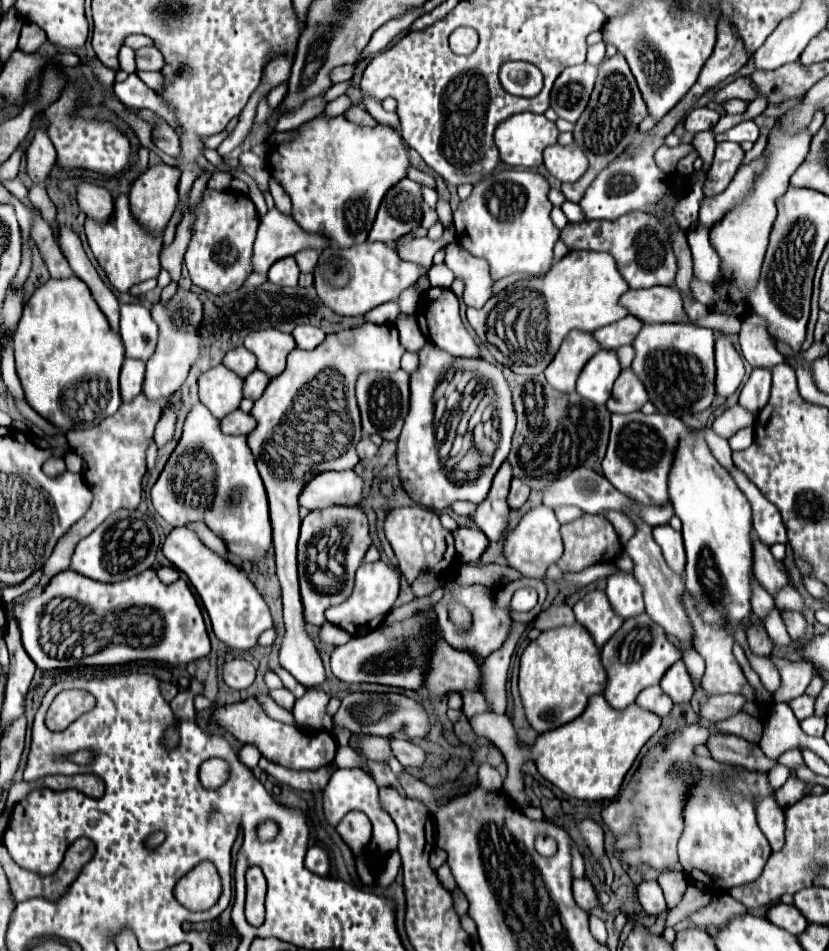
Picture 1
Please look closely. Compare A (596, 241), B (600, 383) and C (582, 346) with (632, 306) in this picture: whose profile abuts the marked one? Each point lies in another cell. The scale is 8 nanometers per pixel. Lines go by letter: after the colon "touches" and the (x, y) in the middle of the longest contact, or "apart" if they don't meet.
A: touches (650, 287)
B: apart
C: apart

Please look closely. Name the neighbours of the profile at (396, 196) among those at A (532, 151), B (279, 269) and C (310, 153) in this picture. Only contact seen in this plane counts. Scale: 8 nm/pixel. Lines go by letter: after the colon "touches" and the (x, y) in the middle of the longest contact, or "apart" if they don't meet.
A: apart
B: apart
C: touches (394, 185)

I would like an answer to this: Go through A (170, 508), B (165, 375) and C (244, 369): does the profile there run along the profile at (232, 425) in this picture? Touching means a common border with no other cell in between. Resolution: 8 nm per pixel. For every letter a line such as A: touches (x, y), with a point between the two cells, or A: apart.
A: touches (229, 434)
B: apart
C: apart

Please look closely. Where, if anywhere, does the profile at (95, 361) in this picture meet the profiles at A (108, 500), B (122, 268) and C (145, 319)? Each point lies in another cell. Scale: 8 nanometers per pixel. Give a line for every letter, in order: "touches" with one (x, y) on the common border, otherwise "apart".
A: touches (116, 411)
B: apart
C: touches (122, 344)

